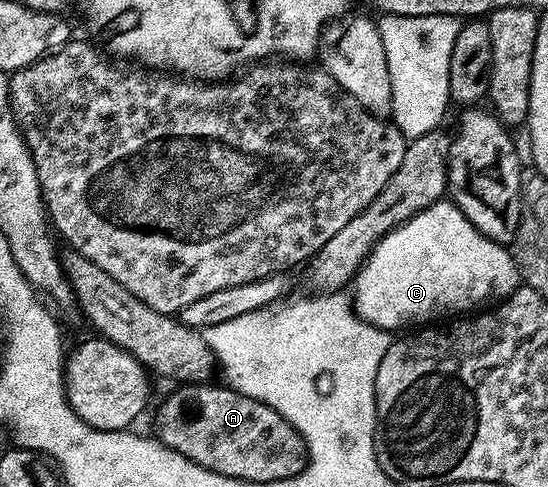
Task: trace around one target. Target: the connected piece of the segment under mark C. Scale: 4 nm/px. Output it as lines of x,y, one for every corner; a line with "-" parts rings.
442,198
422,212
417,212
398,228
391,229
369,251
368,258
361,263
360,270
351,281
351,299
361,319
393,334
396,333
396,328
409,330
414,326
429,326
446,318
476,313
494,302
504,300
521,283
521,275
513,261
512,251
506,245
497,244
479,230
475,230
475,226
471,226
463,210
459,210
452,199

